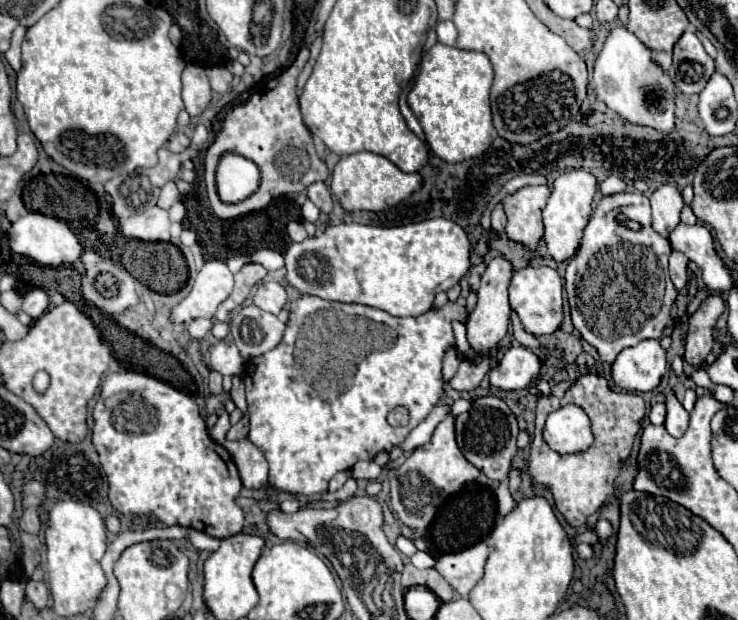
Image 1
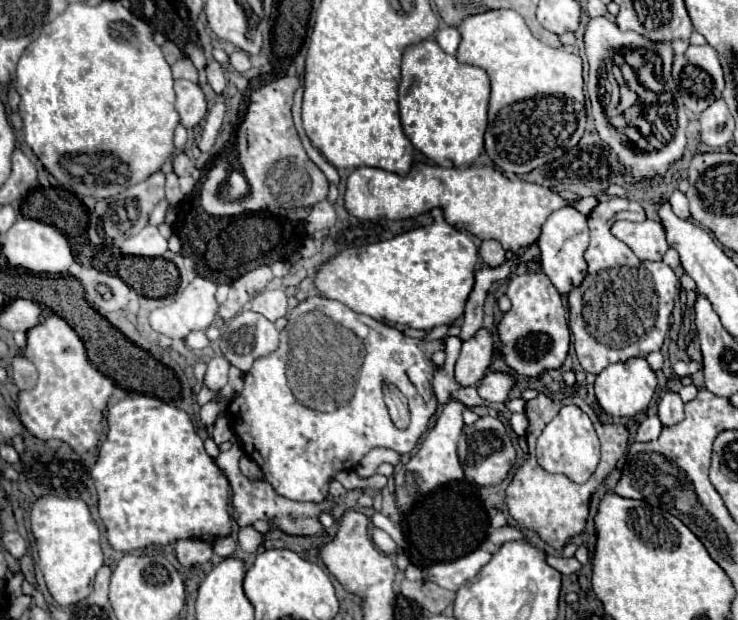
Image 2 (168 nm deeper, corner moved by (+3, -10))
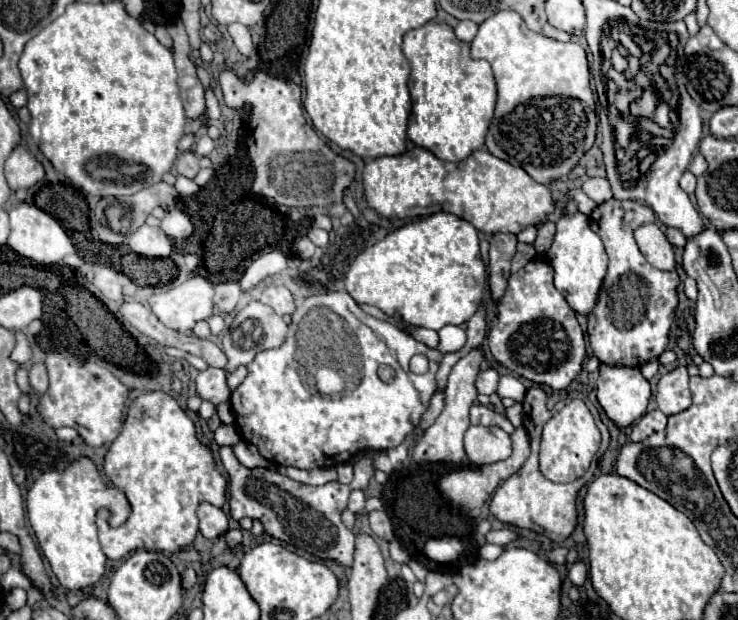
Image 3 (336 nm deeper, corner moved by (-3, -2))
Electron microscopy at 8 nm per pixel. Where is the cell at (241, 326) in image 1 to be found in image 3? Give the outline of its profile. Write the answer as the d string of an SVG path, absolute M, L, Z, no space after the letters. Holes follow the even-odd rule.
M249 302L231 322L229 330L223 334L223 352L229 358L227 362L227 372L233 372L239 364L249 364L259 350L275 348L285 342L287 336L287 324L275 310L261 302Z

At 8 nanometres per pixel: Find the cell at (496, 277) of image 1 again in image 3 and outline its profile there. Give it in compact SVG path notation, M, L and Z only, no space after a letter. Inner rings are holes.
M473 348L467 356L463 356L451 370L449 380L447 380L447 396L445 396L445 408L437 416L435 424L429 426L421 440L413 448L413 462L423 464L423 462L451 462L451 464L465 464L467 456L463 450L463 434L469 428L469 408L477 400L477 374L481 370L483 362L483 348Z

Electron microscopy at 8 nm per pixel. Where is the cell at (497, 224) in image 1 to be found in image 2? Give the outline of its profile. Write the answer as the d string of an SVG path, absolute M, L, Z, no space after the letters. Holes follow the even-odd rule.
M483 240L481 248L479 248L479 254L481 254L483 262L491 268L501 266L507 260L507 252L501 248L501 244L497 240Z

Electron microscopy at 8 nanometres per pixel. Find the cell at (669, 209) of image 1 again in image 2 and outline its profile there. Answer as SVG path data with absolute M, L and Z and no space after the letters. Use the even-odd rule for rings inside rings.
M645 220L645 222L615 222L611 232L623 240L639 260L655 262L661 260L667 252L667 240L665 230L657 220Z

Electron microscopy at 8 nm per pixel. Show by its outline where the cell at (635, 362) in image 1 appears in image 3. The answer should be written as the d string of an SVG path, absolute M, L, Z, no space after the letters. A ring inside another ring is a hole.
M601 364L599 380L597 380L597 400L607 412L607 416L617 426L629 426L637 418L641 418L651 400L651 384L641 374L641 368L625 368L625 366L607 366Z

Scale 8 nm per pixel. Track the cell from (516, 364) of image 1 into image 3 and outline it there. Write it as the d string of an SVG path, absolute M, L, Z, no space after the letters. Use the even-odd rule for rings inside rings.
M487 368L487 370L481 370L479 372L479 378L477 378L477 390L481 394L493 394L497 392L497 386L499 386L499 372L493 370L493 368Z

